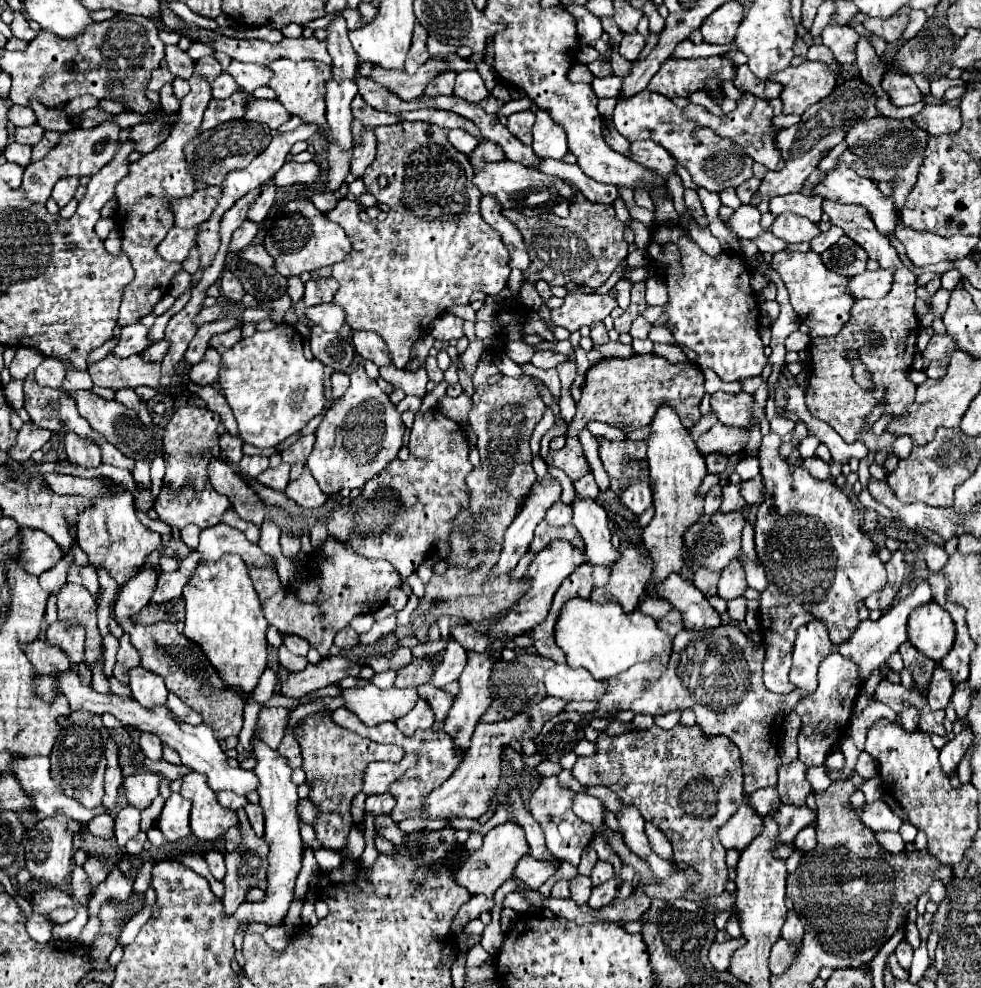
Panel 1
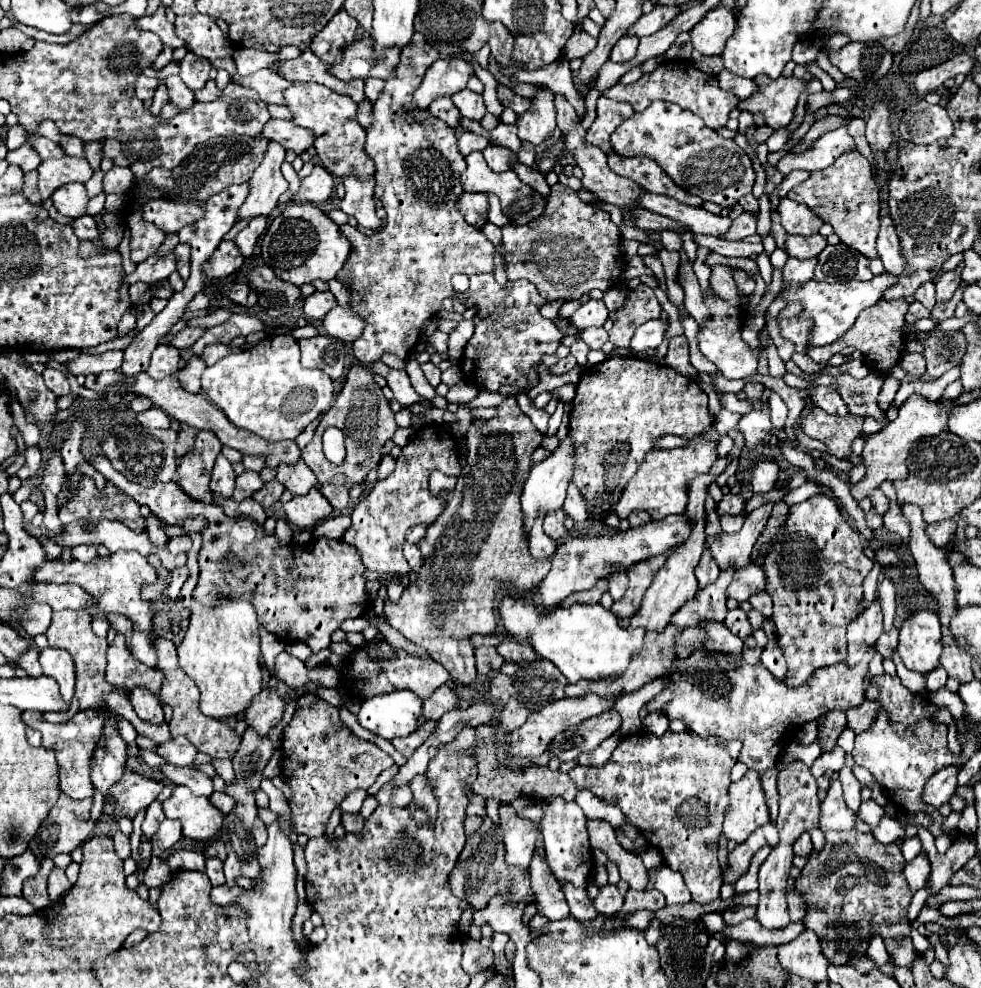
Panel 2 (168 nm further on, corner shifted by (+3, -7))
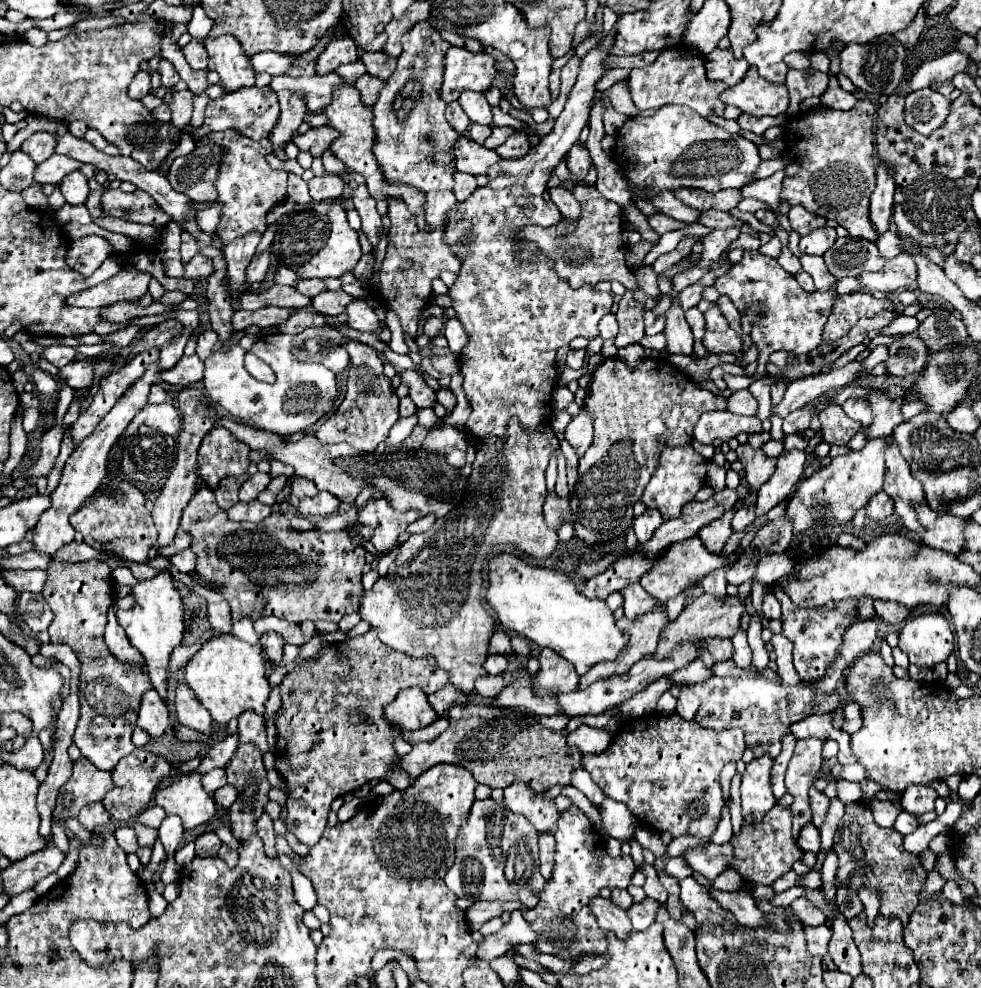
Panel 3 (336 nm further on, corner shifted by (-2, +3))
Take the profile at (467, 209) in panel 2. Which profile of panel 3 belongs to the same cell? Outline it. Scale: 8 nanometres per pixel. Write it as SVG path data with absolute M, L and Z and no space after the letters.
M456 172L454 176L456 184L454 184L454 196L458 202L464 202L474 190L476 190L476 178L474 176L468 176L468 174L462 174L462 172Z

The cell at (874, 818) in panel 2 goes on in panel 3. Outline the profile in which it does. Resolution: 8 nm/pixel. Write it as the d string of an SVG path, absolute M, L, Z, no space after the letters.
M870 800L868 806L872 808L872 814L874 814L874 820L884 826L884 828L890 828L894 824L894 818L898 816L898 808L892 804L892 802L884 802L884 800Z

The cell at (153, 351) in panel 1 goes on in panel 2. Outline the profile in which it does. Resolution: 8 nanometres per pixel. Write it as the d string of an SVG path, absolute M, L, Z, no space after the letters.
M157 346L151 358L151 366L147 374L155 380L167 378L167 374L175 374L179 370L179 350L173 346Z

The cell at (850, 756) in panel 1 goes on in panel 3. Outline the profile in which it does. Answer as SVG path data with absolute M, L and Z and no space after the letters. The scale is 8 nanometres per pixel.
M812 788L810 804L812 804L812 824L816 828L820 828L824 824L824 818L826 818L828 806L830 806L830 798L826 794L822 794L822 792L818 792L816 788Z

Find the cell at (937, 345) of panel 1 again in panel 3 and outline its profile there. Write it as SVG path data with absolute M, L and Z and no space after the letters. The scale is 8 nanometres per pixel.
M916 334L902 336L888 348L890 348L890 358L886 362L886 368L888 368L888 374L892 376L906 376L906 374L922 372L930 356L926 344Z

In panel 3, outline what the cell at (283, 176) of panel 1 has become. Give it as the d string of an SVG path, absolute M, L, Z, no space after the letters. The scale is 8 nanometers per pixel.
M324 172L322 176L314 176L308 182L308 190L316 202L338 198L344 190L344 180L332 172Z

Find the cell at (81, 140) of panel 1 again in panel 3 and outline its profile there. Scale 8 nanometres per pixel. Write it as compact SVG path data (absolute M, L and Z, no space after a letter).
M52 154L48 160L44 160L42 164L36 166L34 180L40 184L58 184L66 174L80 170L80 168L82 168L82 162L78 162L70 156Z

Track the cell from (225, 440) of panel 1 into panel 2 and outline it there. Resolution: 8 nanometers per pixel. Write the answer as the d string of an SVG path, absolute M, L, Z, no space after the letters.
M221 454L215 462L215 468L213 468L213 478L211 478L211 490L215 494L221 494L223 498L231 498L233 494L233 488L235 488L235 472L233 472L233 466L231 462Z

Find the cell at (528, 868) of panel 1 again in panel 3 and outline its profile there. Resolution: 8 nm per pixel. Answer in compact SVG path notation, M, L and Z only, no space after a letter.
M476 902L470 906L470 910L466 910L466 920L468 920L468 926L472 930L478 930L486 920L494 918L494 916L500 916L502 912L514 912L514 910L520 910L522 904L516 904L516 902Z

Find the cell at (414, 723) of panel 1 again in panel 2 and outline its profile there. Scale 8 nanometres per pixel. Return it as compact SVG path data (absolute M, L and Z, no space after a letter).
M425 722L425 724L423 724L419 730L415 730L413 734L409 734L409 736L405 736L405 738L395 738L395 740L391 740L391 744L393 744L405 758L411 758L413 752L433 734L435 728L437 728L435 722Z

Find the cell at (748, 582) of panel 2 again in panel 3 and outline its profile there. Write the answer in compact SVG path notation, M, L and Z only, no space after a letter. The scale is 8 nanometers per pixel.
M770 554L764 556L758 566L756 566L756 574L750 580L752 586L754 582L760 582L764 588L770 588L772 584L776 584L776 580L790 576L794 566L794 558L790 554Z

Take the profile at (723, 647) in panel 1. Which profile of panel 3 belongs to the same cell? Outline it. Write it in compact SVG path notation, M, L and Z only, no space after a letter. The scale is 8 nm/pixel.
M732 660L718 662L712 666L712 676L702 682L700 692L700 708L696 712L696 722L702 728L710 730L728 730L728 728L742 728L746 734L746 746L754 752L756 758L768 754L776 758L780 754L780 740L782 736L790 734L790 724L802 720L808 714L826 714L834 712L842 698L838 692L822 694L820 692L820 678L810 682L798 682L794 686L782 684L776 670L756 670L738 668Z

